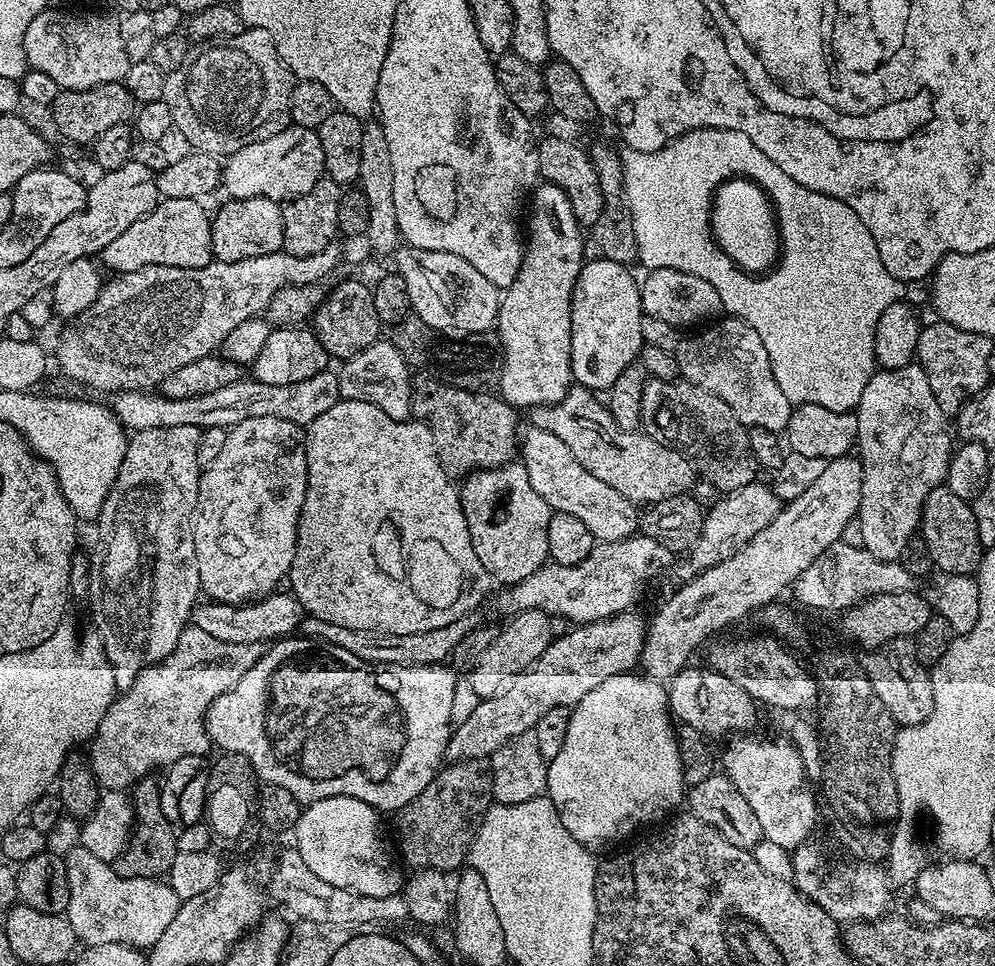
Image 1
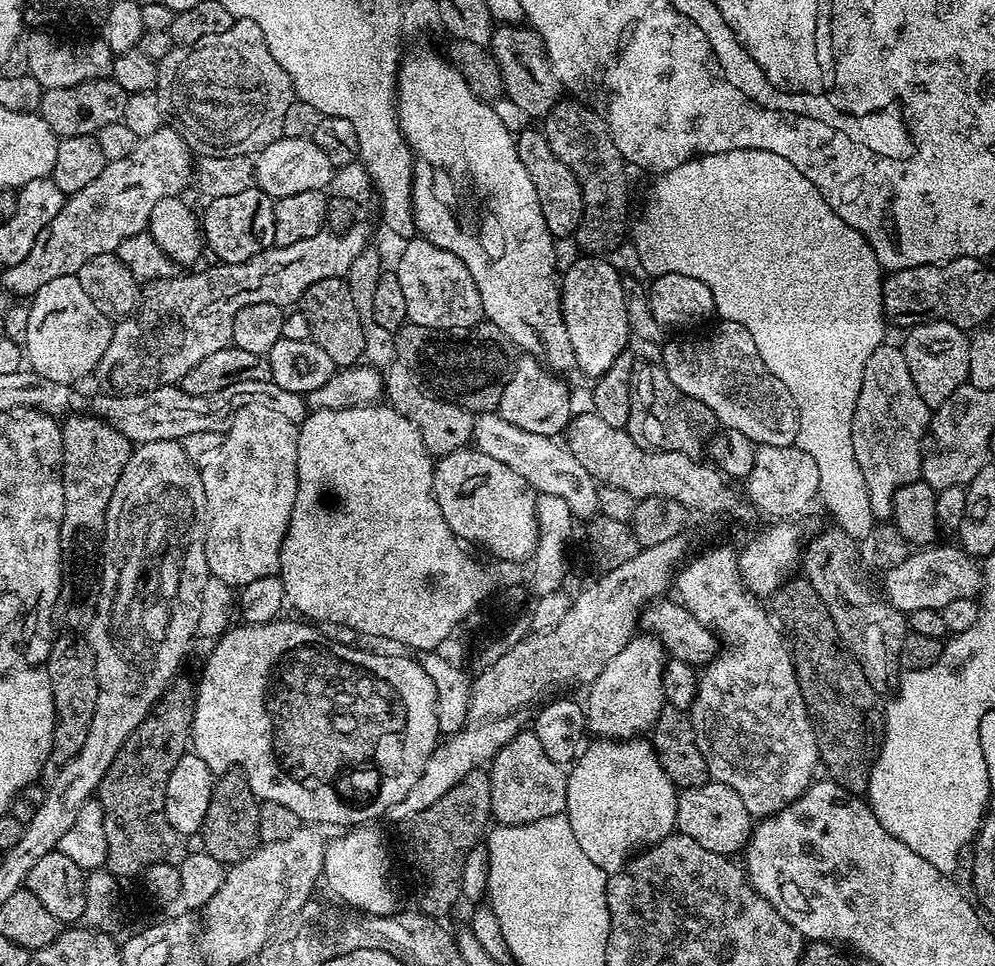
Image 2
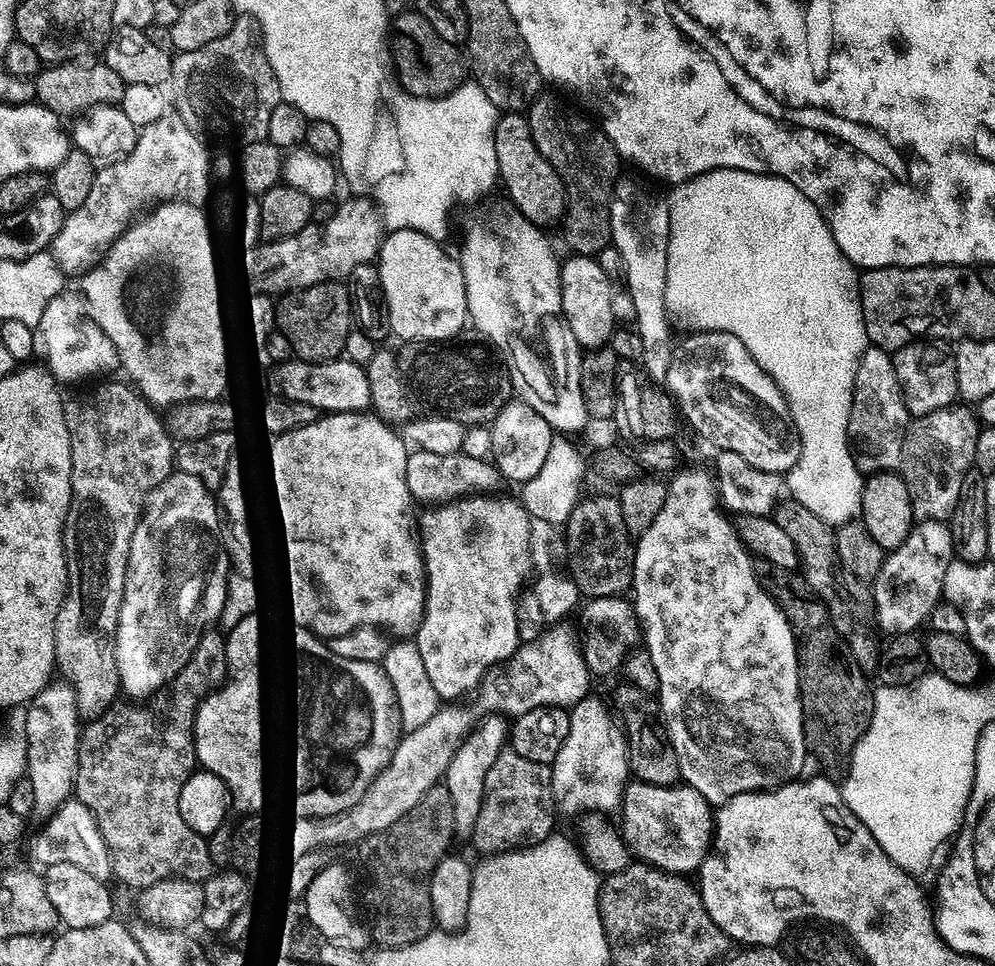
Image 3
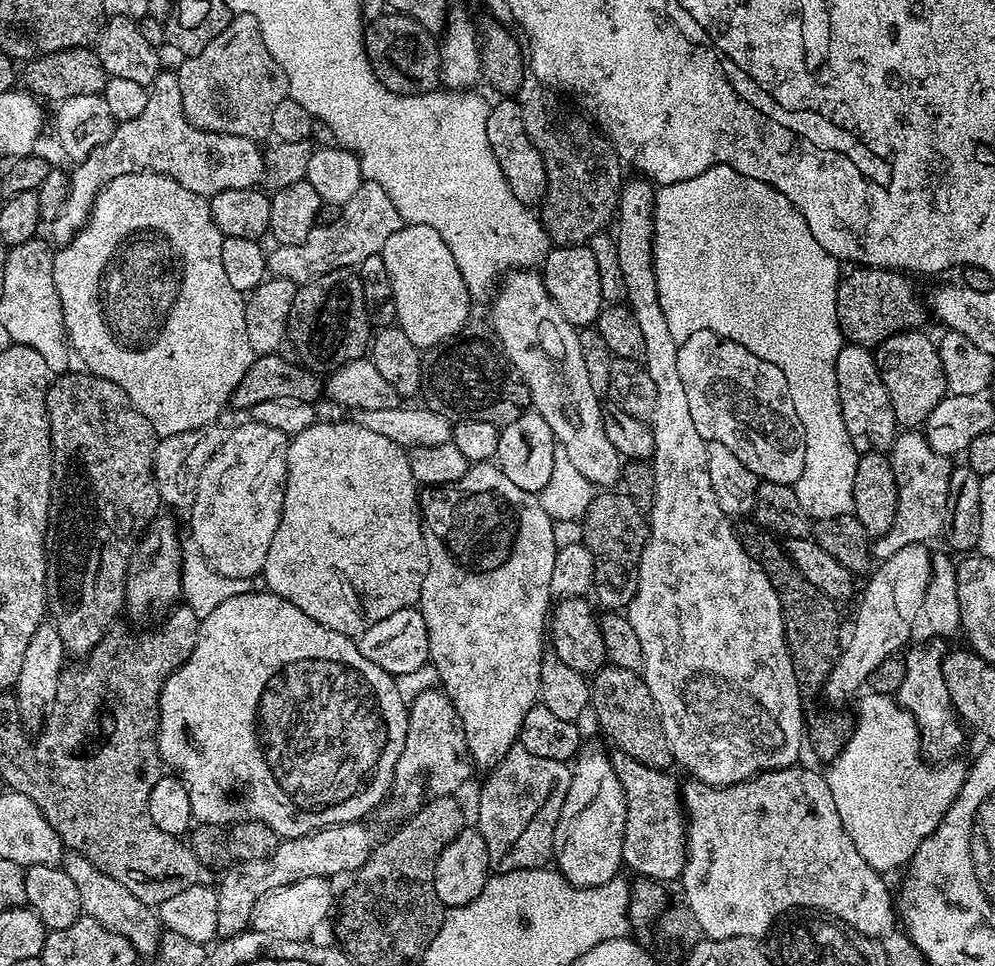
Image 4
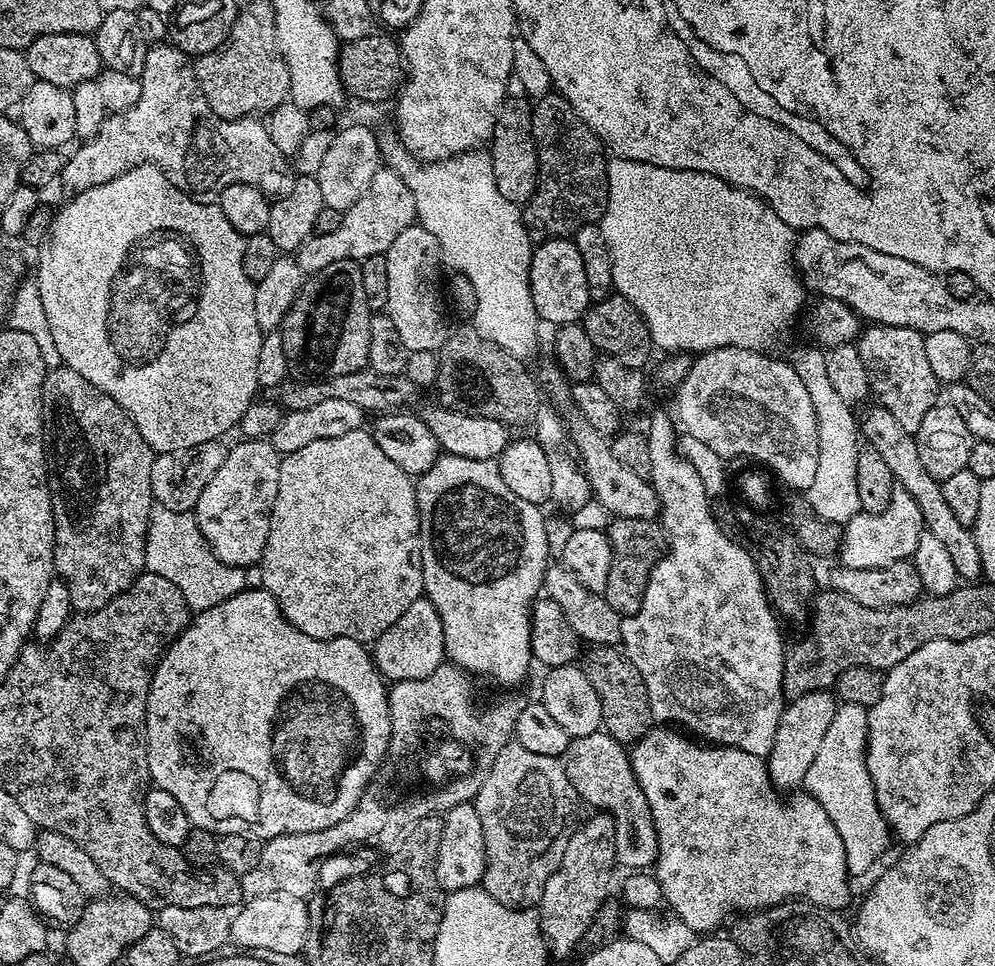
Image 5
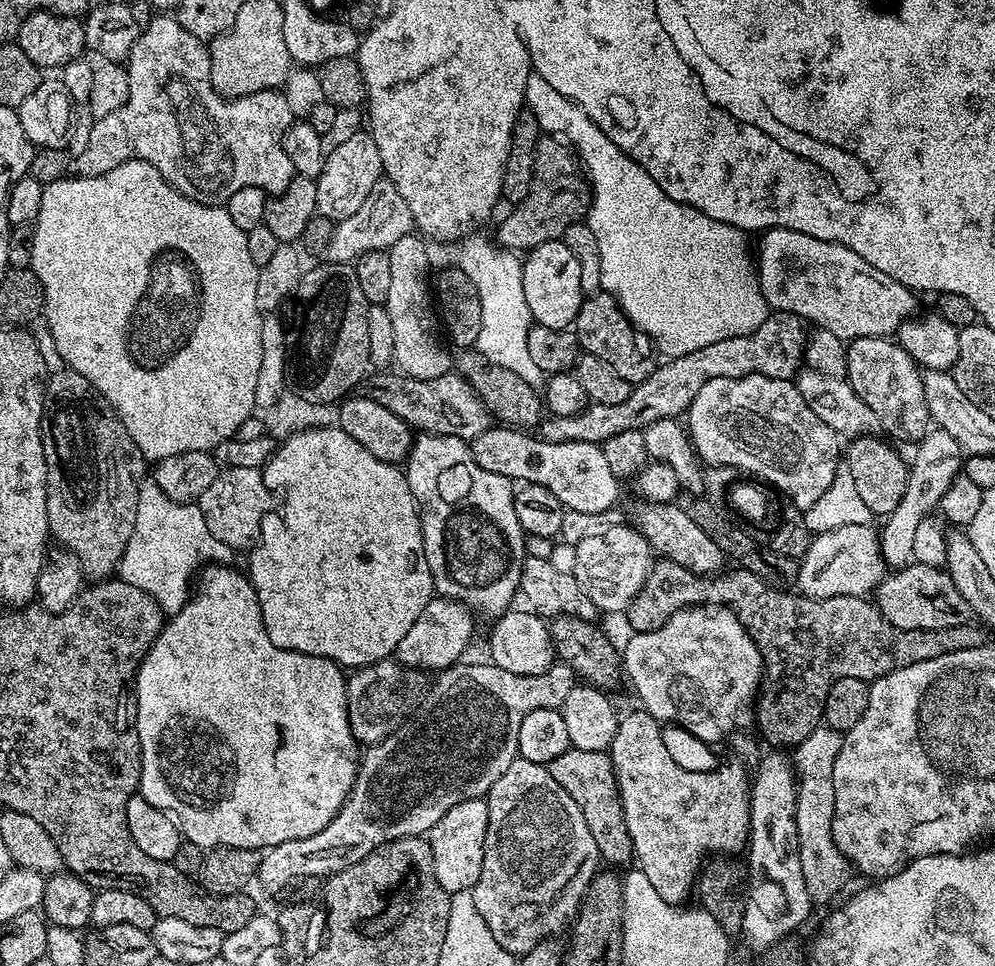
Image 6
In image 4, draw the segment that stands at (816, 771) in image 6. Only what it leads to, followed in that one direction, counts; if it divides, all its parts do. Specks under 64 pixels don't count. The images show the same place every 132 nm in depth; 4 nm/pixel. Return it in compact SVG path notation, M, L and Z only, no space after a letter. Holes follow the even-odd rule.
M868 690L860 698L860 709L854 712L852 736L846 742L844 749L838 754L838 758L827 765L828 772L826 771L826 779L830 786L830 794L834 794L834 806L838 806L838 818L842 818L842 826L846 830L846 834L850 834L850 842L854 842L854 846L863 852L864 856L867 856L868 860L872 861L872 864L875 864L875 868L880 869L883 874L888 874L891 868L903 869L908 861L912 859L912 855L916 853L921 842L928 836L931 836L932 831L940 825L940 821L948 813L949 806L956 799L956 795L960 792L960 787L964 784L966 768L965 765L952 764L956 762L948 762L943 766L936 766L940 768L927 768L920 761L920 756L922 757L920 728L912 720L911 714L905 708L901 708L899 703L891 695L882 692Z

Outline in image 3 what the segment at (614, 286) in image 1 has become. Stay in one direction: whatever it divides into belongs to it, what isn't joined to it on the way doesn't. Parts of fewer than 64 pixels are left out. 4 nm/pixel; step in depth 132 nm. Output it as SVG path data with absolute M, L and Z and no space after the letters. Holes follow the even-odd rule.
M575 254L569 255L569 260L565 259L560 266L560 281L562 282L562 306L564 307L564 319L568 321L570 330L574 334L574 338L580 344L581 349L584 350L595 350L598 348L603 348L605 345L611 341L612 333L616 331L618 327L618 321L616 321L616 304L612 301L612 284L608 281L608 276L604 273L604 268L599 264L599 259L593 258L591 256L577 256Z

